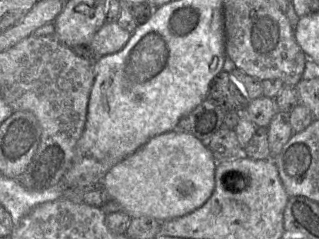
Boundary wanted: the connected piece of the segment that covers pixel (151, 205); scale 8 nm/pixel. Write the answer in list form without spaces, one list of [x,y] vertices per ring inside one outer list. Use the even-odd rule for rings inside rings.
[[[178,129],[157,135],[113,166],[101,186],[130,218],[150,216],[159,222],[184,216],[201,207],[212,195],[215,161],[207,145]]]

